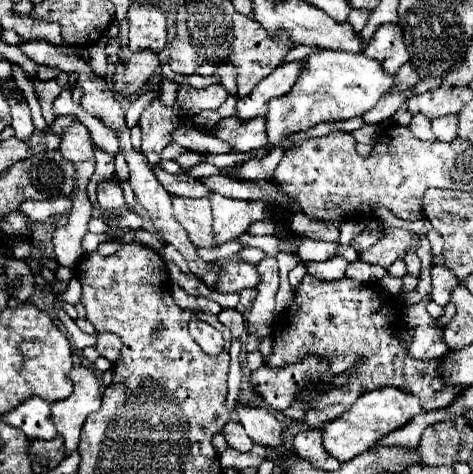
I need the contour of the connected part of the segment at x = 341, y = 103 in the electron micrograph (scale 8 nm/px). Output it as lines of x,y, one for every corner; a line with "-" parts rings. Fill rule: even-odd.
320,48
302,60
302,70
294,88
286,96
270,100
266,112
268,140
272,144
278,144
286,134
302,132
322,122
338,122
360,116
374,108
378,98
386,94
394,84
396,80
386,74
376,60
364,54

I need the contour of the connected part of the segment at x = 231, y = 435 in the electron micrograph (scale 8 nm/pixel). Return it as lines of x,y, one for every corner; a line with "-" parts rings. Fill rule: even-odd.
230,420
230,422
222,428
222,432
224,432
224,438
226,438
226,442
228,442
230,448
240,450
240,452
250,452
250,450
252,450
254,442
250,440
250,436
246,436
246,432
244,432
244,428
242,428
240,422

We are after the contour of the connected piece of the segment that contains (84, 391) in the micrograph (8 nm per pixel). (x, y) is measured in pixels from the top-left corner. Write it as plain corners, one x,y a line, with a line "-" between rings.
74,366
70,378
74,382
74,392
66,400
52,402
52,418
58,434
62,434
64,438
66,456
70,456
78,448
84,420
88,418
88,414
100,408
102,400
100,380
90,368

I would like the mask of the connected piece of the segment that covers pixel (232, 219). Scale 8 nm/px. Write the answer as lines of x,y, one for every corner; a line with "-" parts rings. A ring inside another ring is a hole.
210,194
212,210
214,210
214,246
222,246
242,232
248,232
248,226
256,220
264,220
268,216
268,204
262,200
232,200
220,194

